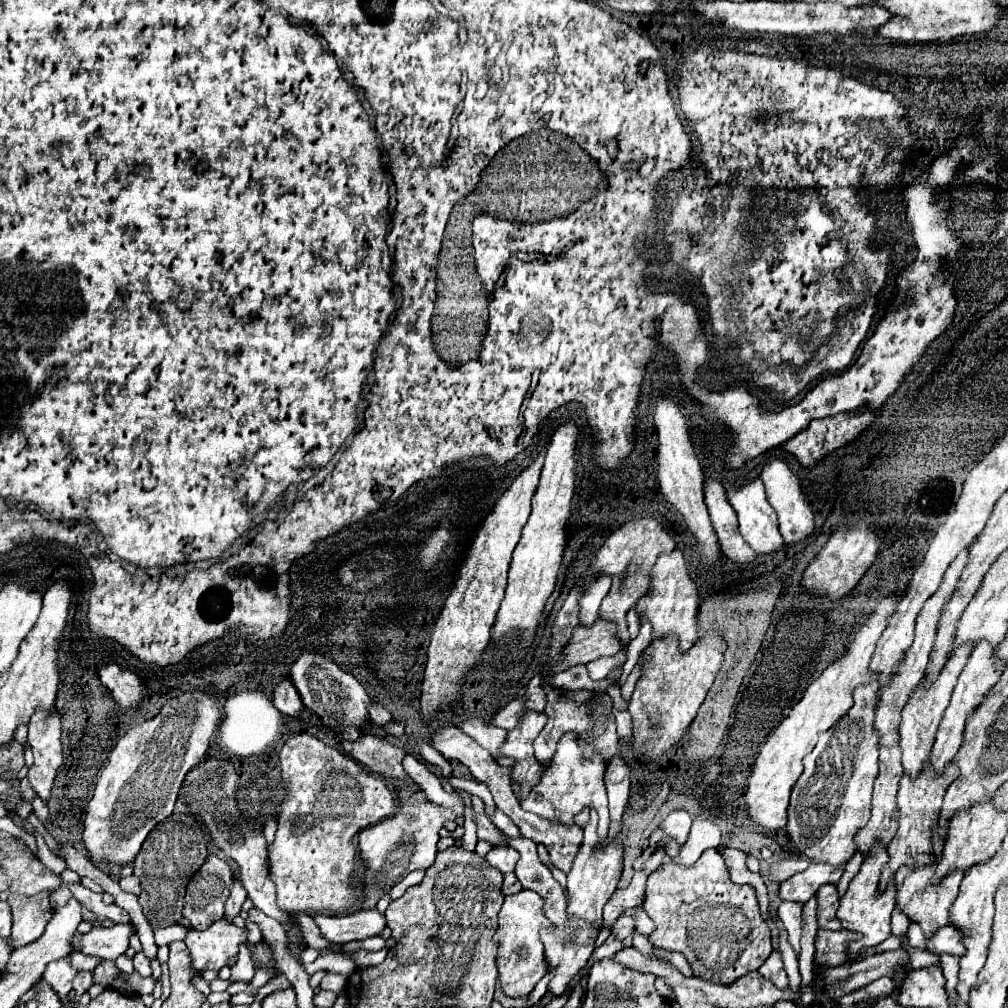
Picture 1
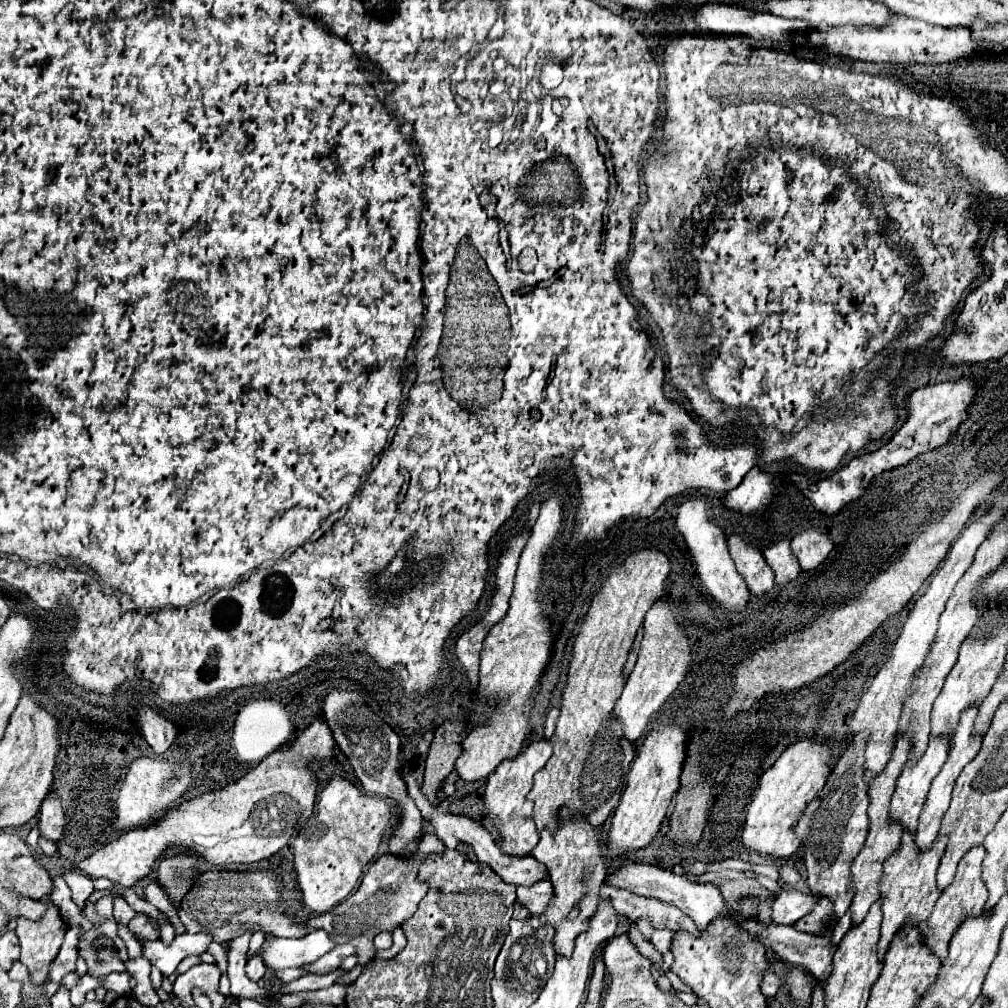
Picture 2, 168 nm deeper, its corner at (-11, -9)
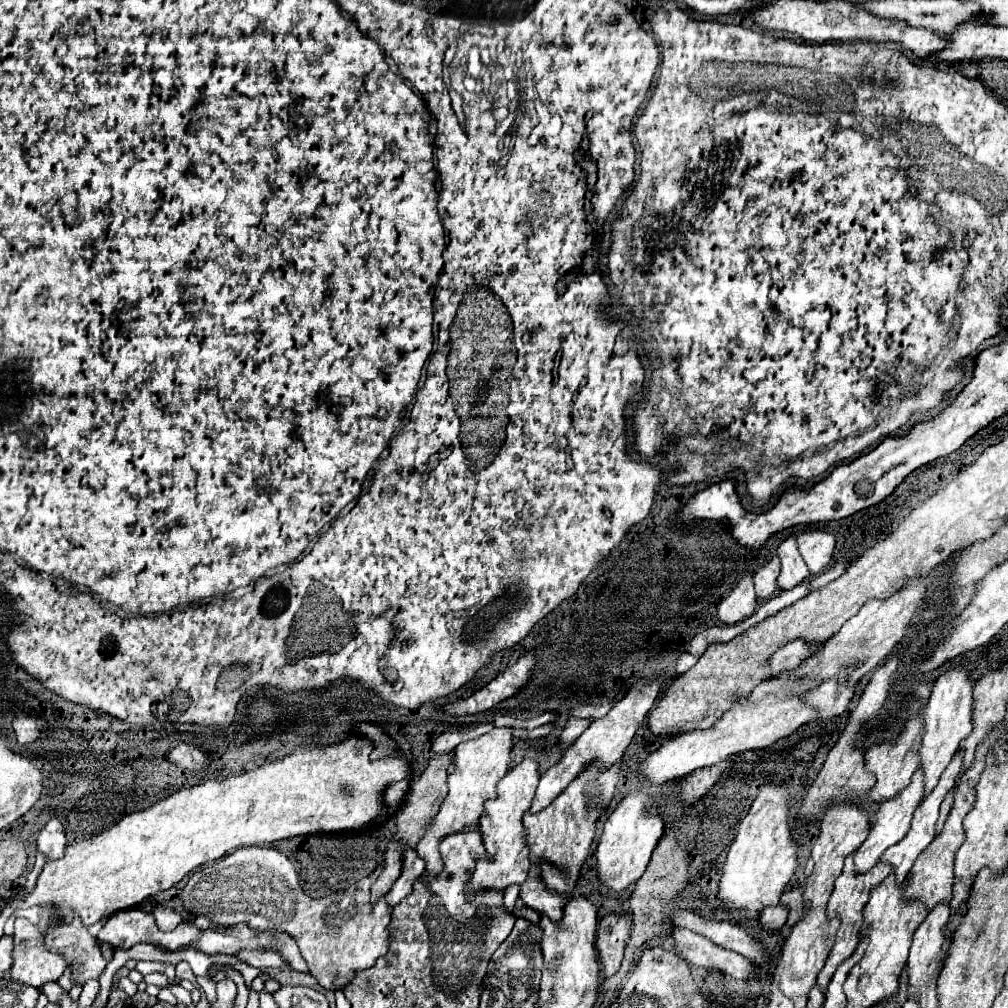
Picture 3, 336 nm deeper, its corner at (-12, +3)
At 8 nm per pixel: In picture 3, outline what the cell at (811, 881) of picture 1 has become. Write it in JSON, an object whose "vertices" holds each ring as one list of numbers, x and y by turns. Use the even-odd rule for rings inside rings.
{"vertices":[[777,904,777,906,767,906,763,912,761,912,761,922,763,922,763,928,765,930,779,930,785,922,787,922,787,914,789,914,789,908,783,906,783,904]]}

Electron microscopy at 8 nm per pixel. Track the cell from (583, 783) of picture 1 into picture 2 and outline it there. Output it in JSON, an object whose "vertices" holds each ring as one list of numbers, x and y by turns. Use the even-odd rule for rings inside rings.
{"vertices":[[578,816,578,820,570,820,570,822,566,818,558,820,558,828,554,834,544,830,540,834,538,846,532,852,532,856,548,868,550,882,554,886,554,898,550,900,544,914,530,916,530,920,532,924,536,924,536,928,544,924,554,928,552,944,558,956,564,956,564,958,572,956,576,936,588,930,588,920,592,918,592,912,596,912,598,890,606,878,606,858,604,858,604,848,600,846,602,846,600,828,592,828,584,818],[582,898,584,902,578,902],[572,908,580,910,576,920,568,920,568,914,572,912]]}

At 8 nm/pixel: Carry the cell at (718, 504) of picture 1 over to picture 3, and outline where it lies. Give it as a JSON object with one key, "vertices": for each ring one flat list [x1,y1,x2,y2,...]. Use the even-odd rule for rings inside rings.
{"vertices":[[773,556,767,564,763,564,763,566,753,574,755,592,757,592,759,598,767,600,767,598,771,598,771,596,775,594,775,590,777,590,777,584,775,584,777,576,779,576,779,558]]}

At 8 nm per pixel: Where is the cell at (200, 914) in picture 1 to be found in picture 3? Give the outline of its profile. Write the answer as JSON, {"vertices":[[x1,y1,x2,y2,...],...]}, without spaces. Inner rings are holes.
{"vertices":[[245,846,195,870,181,892,181,900,189,914,205,916,225,928,247,924,257,930,277,930,297,936,297,944,309,964,309,972,323,988,335,990,343,988,343,984,353,978,355,970,371,968,379,956,385,956,393,940,389,930,393,914,387,904,387,896,381,896,371,904,371,884,377,880,381,870,383,862,359,882,341,892,331,892,331,900,329,896,309,898,301,890,293,864,285,854,273,848]]}

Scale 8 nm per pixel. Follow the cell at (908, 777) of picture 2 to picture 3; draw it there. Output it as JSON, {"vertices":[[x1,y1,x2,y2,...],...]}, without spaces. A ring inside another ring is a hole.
{"vertices":[[917,768,915,774,911,776,909,786,905,786,895,798,885,800,885,802,879,804,879,812,877,812,875,822,871,824,869,836,867,836,867,840,865,840,865,842,857,848,857,852,855,852,857,872,867,872,867,870,881,858,881,854,883,854,889,846,897,844,897,842,909,832,909,824,911,824,913,812,915,812,915,808,919,806,919,802,923,800,923,794,925,794,925,776,923,776,923,768]]}

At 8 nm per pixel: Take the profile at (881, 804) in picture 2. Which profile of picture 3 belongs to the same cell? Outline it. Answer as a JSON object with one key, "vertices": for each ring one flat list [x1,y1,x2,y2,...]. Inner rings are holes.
{"vertices":[[849,854,849,856,845,858,843,874,837,878,835,890,833,890,833,894,831,894,831,898,829,898,829,904,827,904,827,914,829,914,831,918,839,916,839,918,841,918,841,928,837,930,835,946,831,948,829,958,827,958,825,966,823,966,823,970,817,974,817,984,819,984,821,992,825,992,825,984,829,984,829,980,831,980,833,972,837,970,837,966,841,964,841,960,849,958,849,952,853,952,853,948,857,948,859,930,861,930,861,924,863,924,863,908,865,908,865,904,867,904,867,900,869,900,869,892,871,892,871,888,875,888,885,876,889,876,889,872,891,872,891,866,889,866,887,862,881,862,881,860,879,860,869,872,859,874,859,872,855,870,855,864,853,864,853,854]]}

